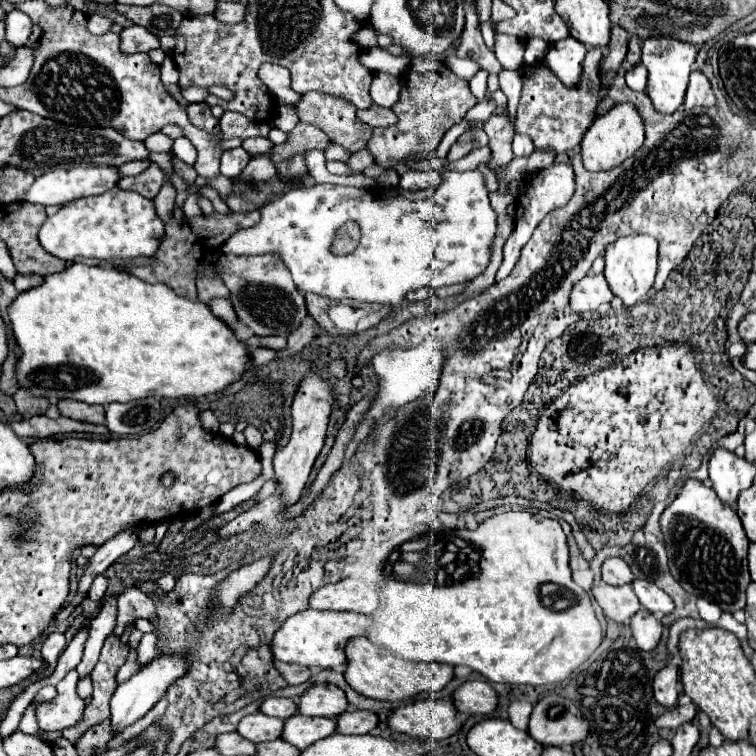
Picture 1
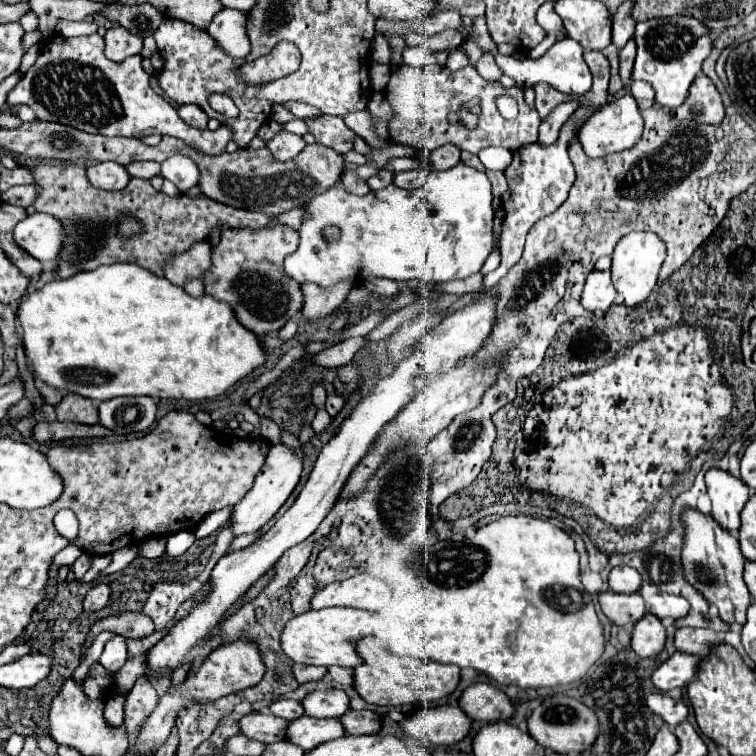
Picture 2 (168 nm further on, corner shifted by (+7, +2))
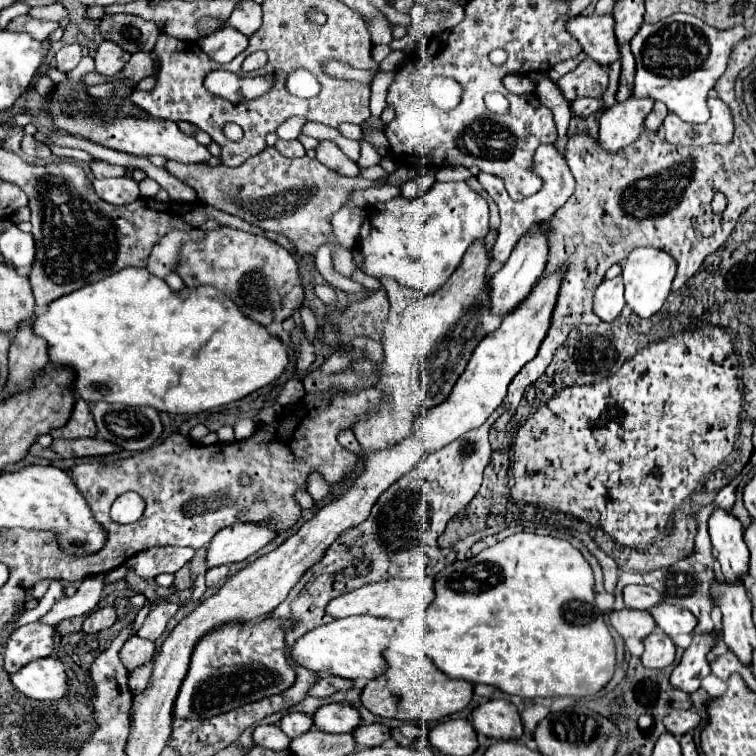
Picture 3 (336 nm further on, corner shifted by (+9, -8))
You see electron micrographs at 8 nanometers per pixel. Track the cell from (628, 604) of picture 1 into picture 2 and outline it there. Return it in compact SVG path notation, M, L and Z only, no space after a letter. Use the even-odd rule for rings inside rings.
M613 590L599 594L603 614L617 626L633 626L647 614L645 600L639 594L617 594Z

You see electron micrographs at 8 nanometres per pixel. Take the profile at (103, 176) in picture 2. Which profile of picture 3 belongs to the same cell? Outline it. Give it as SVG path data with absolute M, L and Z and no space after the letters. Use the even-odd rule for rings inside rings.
M101 178L93 180L97 196L109 204L131 204L139 198L139 186L133 178Z

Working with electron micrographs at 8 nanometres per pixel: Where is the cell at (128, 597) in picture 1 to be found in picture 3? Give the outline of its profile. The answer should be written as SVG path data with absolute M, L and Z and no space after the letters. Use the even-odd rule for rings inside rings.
M131 636L127 640L127 644L123 644L121 652L119 652L123 666L131 672L139 666L143 666L145 662L151 662L155 656L155 644L149 640L143 640L139 636Z

